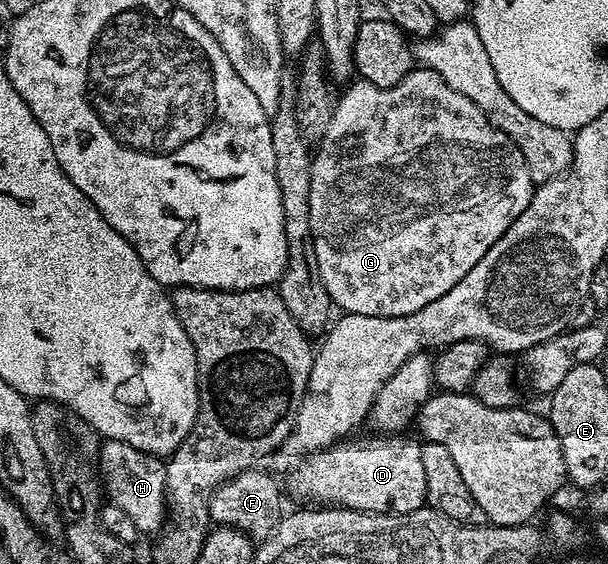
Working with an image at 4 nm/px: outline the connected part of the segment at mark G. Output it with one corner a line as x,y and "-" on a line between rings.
413,69
393,87
370,85
370,81
361,78
345,87
348,88
345,91
343,88
336,100
330,129
326,129
312,157
310,229
314,237
314,253
318,257
318,273
322,277
322,285
326,285
326,293
341,312
370,317
402,317
422,309
422,305
430,305
430,301
438,301
442,293
450,293
450,289
454,289
454,285
458,285
458,281
462,281
462,277
466,277
466,273
470,273
470,269
486,257
490,245
494,245
494,241
498,241
498,237
502,237
502,233
506,233
506,229
510,229
512,222
530,205
534,184
516,142
499,131
482,113
482,109
470,101
470,97
452,89
442,77
438,77
438,73

